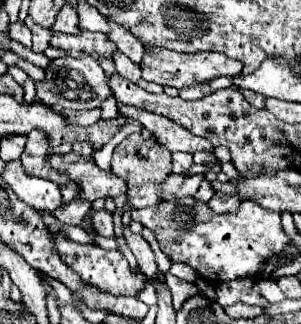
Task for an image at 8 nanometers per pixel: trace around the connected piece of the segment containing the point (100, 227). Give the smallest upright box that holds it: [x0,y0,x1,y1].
[91,210,115,238]

